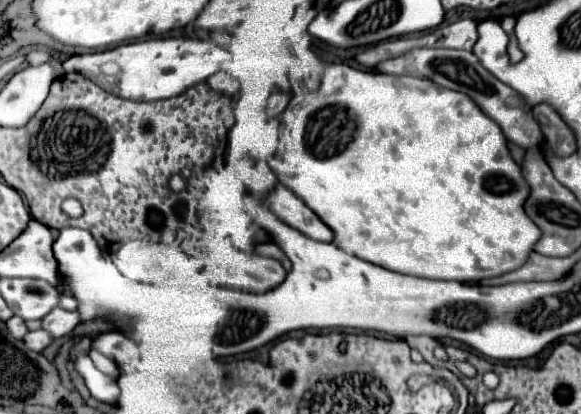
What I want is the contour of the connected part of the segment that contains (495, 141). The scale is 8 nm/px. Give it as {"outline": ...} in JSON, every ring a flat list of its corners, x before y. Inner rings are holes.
{"outline":[[326,63,322,67,322,85,318,91,298,89,284,113,280,115,280,147,278,153,268,159,270,169,278,177,278,183,288,187,292,193,296,193,314,213,322,219,324,225,328,225,334,233,334,245,358,259,370,261,374,265,382,265,388,271,396,271,402,275,412,277,424,277,424,279,444,279,444,281,482,281,490,277,504,275,506,271,518,269,528,253,534,247,534,241,538,241,540,233,538,227,522,213,522,201,526,199,528,185,520,175,518,163,508,153,506,139,502,137,502,131,494,121,490,121,474,101,466,99,464,93,442,89,440,85,434,85,430,79,418,79,410,75,380,75,372,71,360,71,344,63]]}

